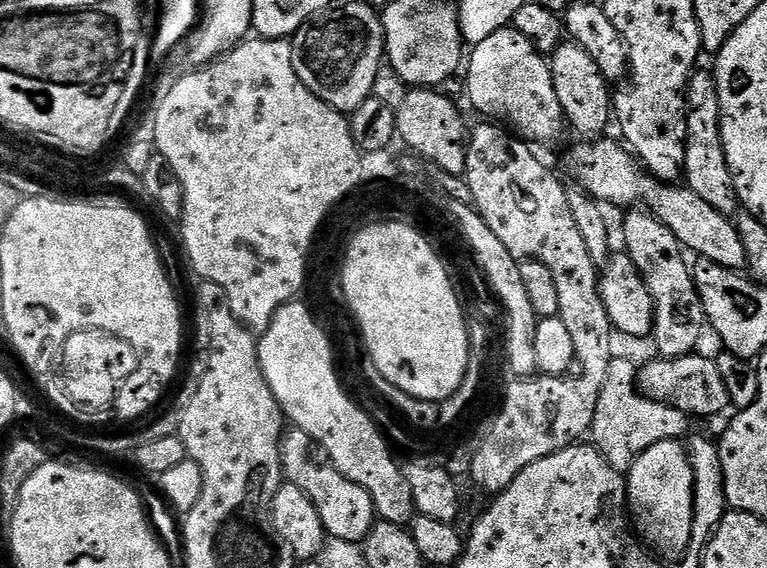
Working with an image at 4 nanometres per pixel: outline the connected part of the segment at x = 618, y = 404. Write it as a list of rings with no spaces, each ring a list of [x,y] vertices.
[[[613,357],[607,370],[606,382],[599,392],[598,409],[595,410],[591,437],[595,447],[611,466],[621,472],[631,468],[640,453],[660,441],[683,436],[690,423],[687,413],[656,403],[641,395],[638,384],[638,368],[626,358]]]

